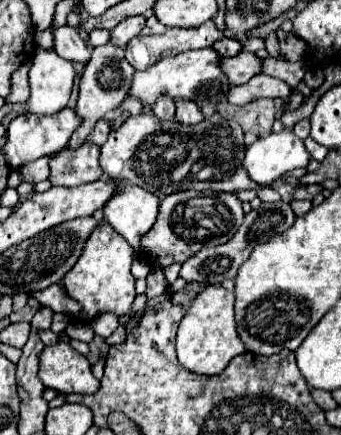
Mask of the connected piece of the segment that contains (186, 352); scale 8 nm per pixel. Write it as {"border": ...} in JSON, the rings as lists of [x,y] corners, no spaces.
{"border":[[[208,286],[204,288],[188,308],[186,316],[180,322],[178,338],[176,338],[176,352],[180,364],[196,374],[220,374],[228,362],[238,356],[240,352],[246,352],[242,340],[236,336],[234,326],[234,292],[222,288],[222,286]]]}

